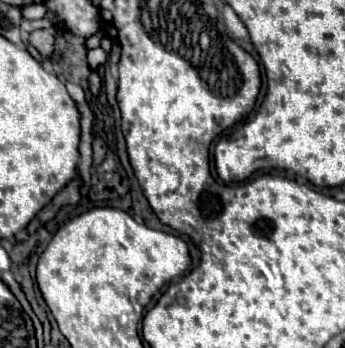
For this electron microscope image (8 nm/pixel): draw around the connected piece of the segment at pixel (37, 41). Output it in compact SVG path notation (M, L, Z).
M50 26L50 28L34 30L28 38L28 46L36 48L42 56L48 56L54 50L54 40L56 40L56 28Z

